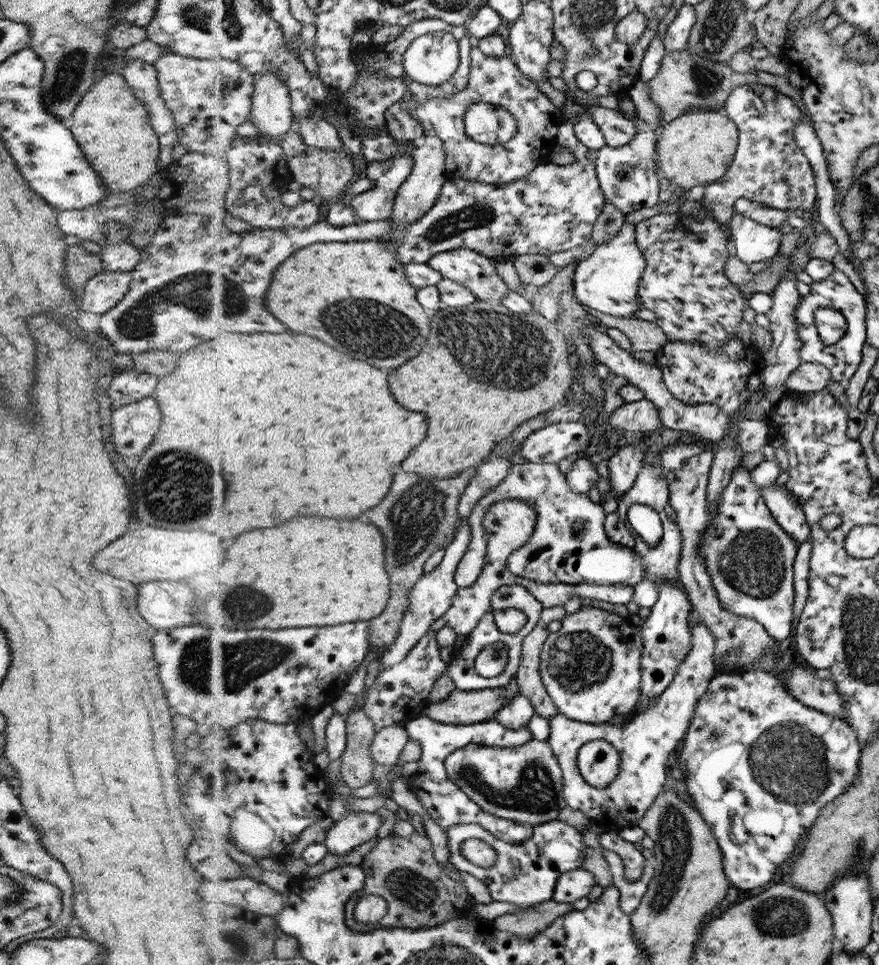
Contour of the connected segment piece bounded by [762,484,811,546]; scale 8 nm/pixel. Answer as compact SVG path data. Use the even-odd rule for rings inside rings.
M772 484L762 494L777 523L795 538L798 546L811 536L805 512L788 488Z

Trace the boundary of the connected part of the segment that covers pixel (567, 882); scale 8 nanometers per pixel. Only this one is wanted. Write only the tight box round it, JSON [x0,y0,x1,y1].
[553,868,597,904]

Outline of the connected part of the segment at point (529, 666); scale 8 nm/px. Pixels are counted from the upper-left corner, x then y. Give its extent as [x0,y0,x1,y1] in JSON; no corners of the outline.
[516,606,567,719]

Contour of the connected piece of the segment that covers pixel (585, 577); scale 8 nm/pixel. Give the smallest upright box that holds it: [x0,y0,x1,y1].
[456,461,645,587]

